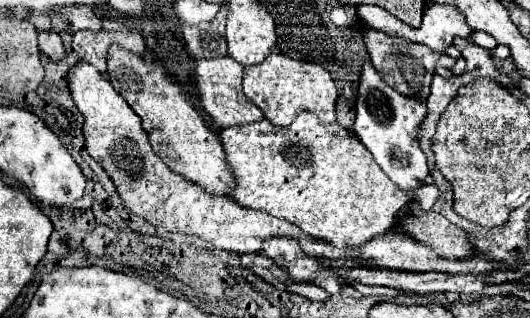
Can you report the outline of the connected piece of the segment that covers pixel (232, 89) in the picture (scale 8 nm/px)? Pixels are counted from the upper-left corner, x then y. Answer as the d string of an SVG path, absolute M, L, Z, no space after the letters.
M228 55L214 59L196 59L196 89L200 93L200 103L204 111L212 117L212 125L216 129L256 123L264 119L264 113L242 93L242 75L244 67Z

